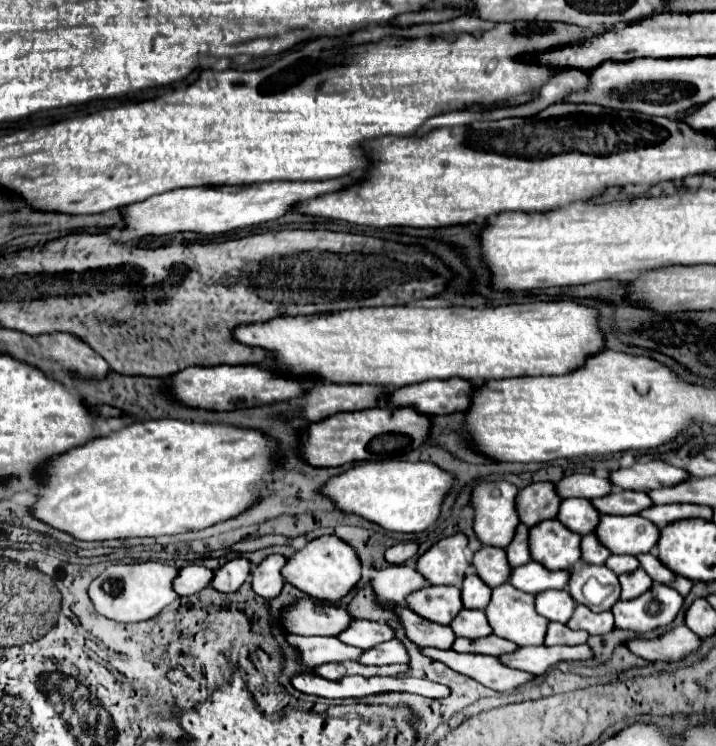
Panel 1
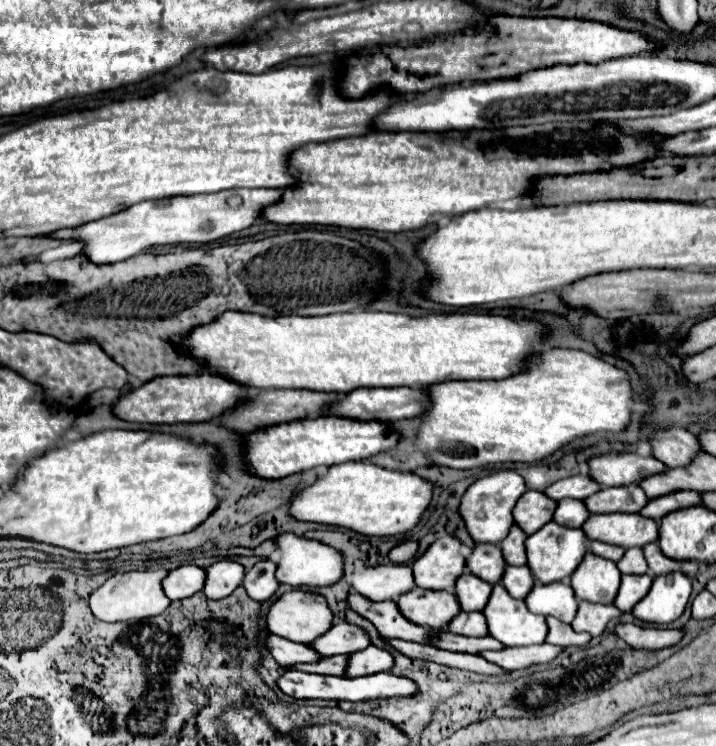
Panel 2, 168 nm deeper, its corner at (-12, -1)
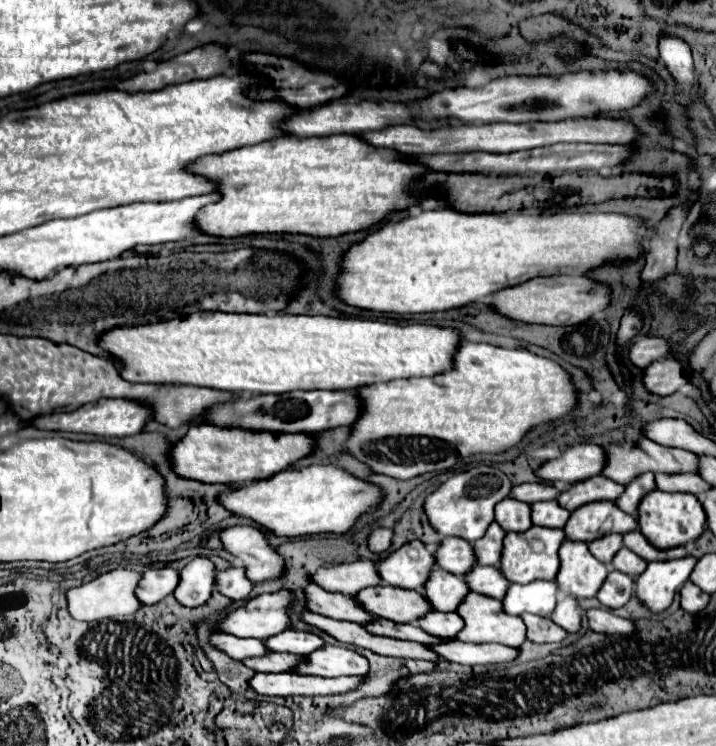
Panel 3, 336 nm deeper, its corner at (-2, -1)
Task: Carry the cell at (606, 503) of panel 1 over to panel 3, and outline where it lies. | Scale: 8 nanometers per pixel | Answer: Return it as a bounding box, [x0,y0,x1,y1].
[556,474,622,510]

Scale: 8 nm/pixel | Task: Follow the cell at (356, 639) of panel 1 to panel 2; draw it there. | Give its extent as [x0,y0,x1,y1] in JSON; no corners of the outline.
[310,622,370,656]

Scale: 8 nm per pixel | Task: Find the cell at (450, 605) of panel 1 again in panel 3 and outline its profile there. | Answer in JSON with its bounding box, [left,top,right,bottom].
[354,584,430,626]

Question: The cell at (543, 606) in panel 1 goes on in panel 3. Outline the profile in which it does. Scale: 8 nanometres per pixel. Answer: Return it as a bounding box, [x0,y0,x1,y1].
[502,582,556,616]

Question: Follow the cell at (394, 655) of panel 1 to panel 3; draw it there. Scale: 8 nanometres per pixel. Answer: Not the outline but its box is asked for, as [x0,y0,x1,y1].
[296,646,368,676]

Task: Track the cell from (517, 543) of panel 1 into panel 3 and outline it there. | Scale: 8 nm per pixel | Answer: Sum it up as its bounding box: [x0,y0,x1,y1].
[472,522,506,566]

